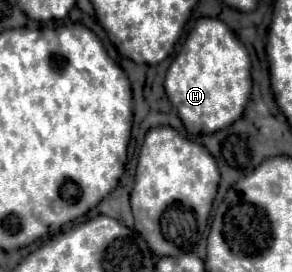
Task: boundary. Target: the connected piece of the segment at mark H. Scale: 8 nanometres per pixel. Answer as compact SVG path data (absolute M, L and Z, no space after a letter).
M200 18L166 72L164 90L190 134L214 134L236 122L250 98L250 56L238 36L216 18Z

